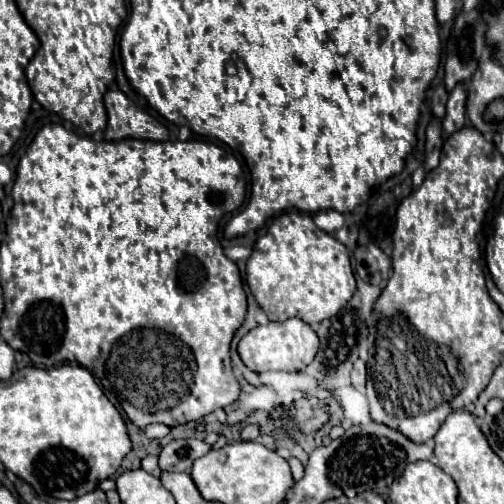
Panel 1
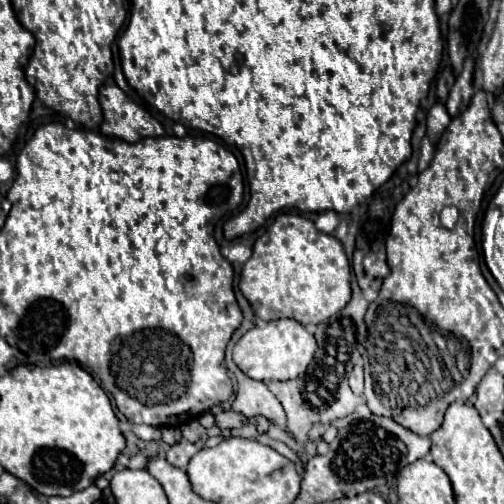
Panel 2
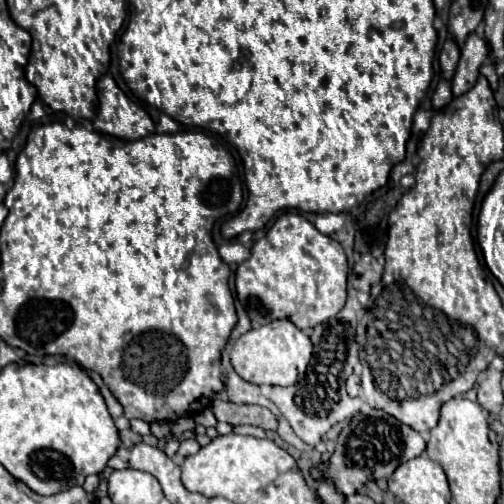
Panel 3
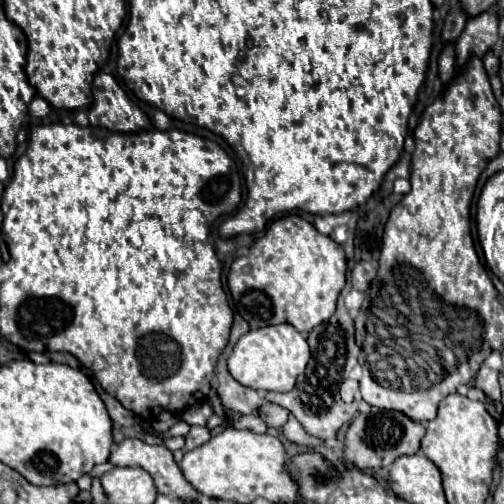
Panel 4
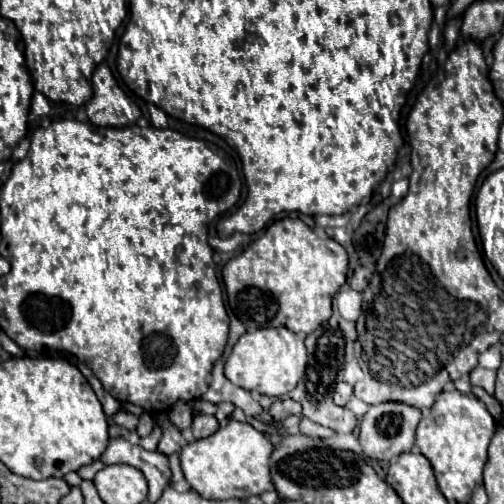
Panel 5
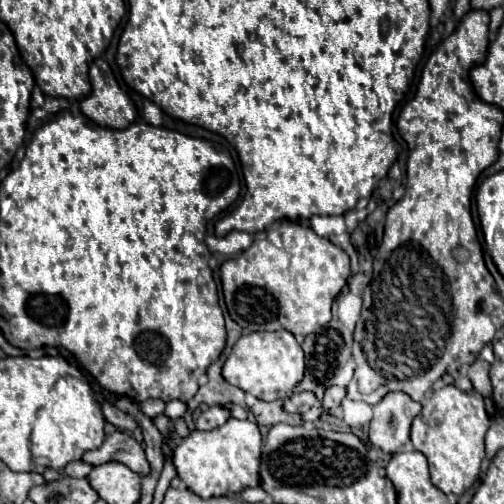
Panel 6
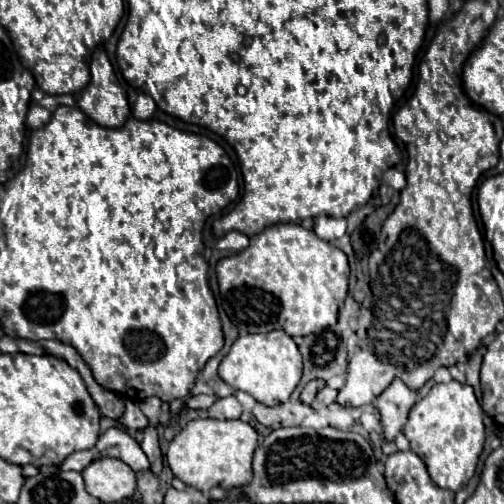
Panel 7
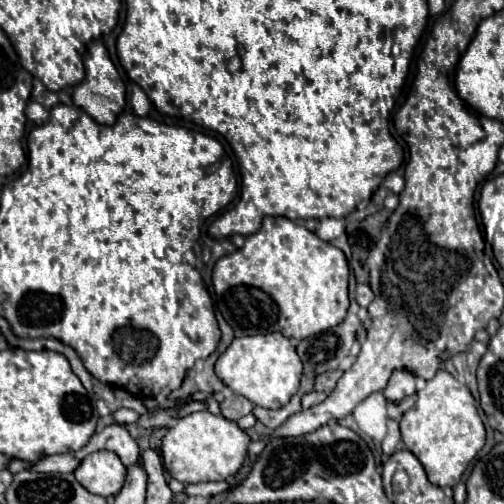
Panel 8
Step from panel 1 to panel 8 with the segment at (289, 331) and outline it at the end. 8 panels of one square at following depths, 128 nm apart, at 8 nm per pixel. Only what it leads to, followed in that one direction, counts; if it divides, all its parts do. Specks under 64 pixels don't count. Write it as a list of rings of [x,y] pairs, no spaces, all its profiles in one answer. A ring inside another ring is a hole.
[[[272,332],[264,336],[234,338],[226,352],[216,360],[214,372],[230,390],[248,398],[252,404],[262,408],[282,408],[300,386],[302,364],[290,340],[280,332]]]

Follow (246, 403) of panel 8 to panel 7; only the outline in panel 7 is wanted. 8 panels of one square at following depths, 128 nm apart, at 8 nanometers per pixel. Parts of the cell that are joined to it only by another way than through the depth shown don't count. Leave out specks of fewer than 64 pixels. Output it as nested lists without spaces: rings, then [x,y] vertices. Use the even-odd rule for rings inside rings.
[[[226,396],[226,398],[218,398],[218,400],[206,410],[206,414],[208,414],[210,418],[216,418],[216,420],[240,418],[242,406],[240,406],[240,402],[236,400],[236,396]]]

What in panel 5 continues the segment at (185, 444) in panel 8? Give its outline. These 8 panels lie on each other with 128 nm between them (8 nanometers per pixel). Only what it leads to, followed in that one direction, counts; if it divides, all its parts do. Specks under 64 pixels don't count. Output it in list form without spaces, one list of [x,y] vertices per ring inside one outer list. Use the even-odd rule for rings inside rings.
[[[228,422],[218,432],[208,438],[194,440],[180,450],[180,466],[186,482],[192,490],[208,500],[228,500],[262,494],[272,490],[270,472],[268,472],[268,456],[272,454],[272,444],[266,440],[262,432],[258,432],[248,422]]]

